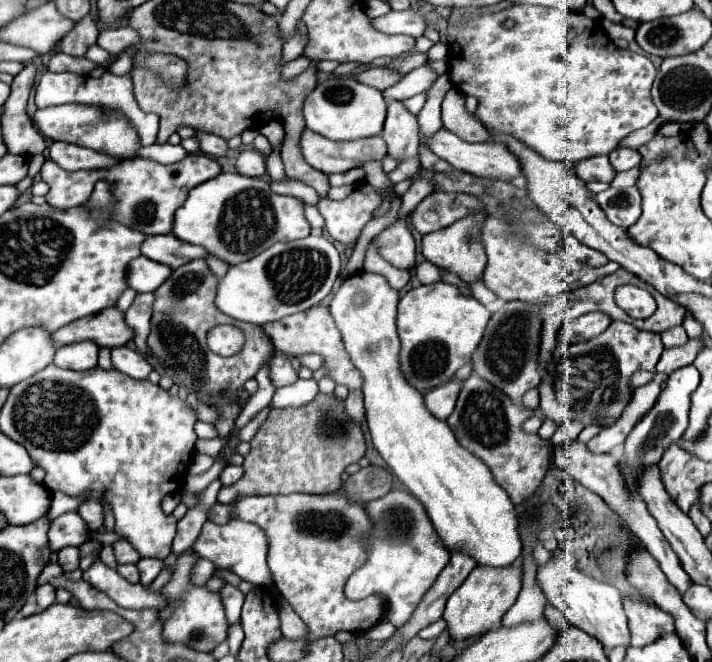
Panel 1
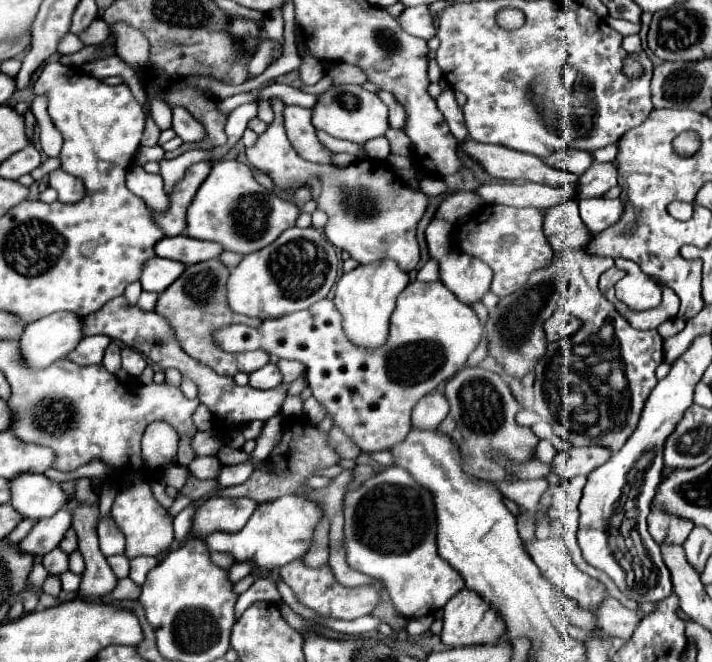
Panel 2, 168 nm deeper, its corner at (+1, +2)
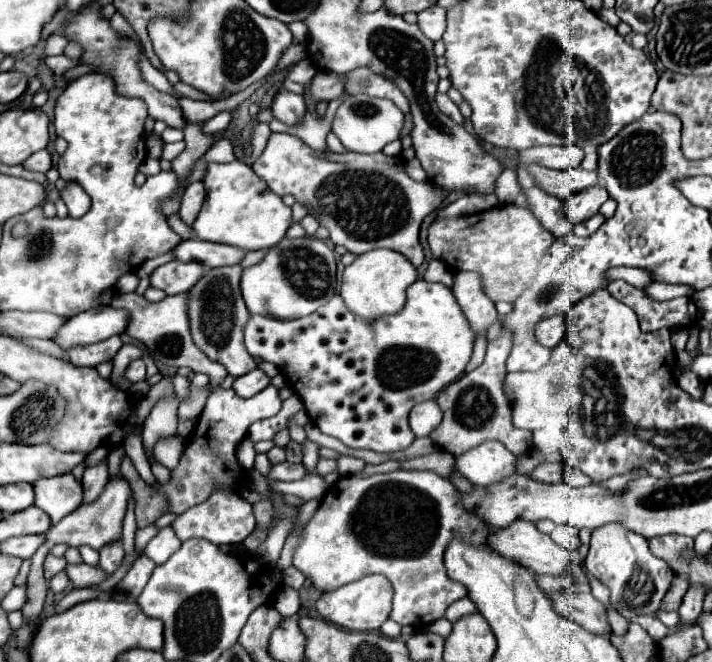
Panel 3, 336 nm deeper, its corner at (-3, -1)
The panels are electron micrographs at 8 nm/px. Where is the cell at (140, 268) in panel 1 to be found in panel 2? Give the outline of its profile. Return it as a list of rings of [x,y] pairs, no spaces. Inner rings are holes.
[[[155,256],[153,260],[149,260],[143,266],[141,286],[147,292],[163,292],[183,274],[185,268],[187,266],[183,262],[175,262],[175,260]]]

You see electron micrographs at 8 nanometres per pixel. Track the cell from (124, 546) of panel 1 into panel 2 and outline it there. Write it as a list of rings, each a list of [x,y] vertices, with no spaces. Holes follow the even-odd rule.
[[[111,516],[99,520],[97,534],[99,534],[101,552],[105,556],[113,556],[113,554],[123,554],[125,552],[125,536],[119,530],[119,526],[113,522]]]

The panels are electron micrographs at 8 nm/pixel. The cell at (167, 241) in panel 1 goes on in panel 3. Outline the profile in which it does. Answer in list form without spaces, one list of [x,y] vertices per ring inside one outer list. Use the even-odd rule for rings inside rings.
[[[187,239],[173,249],[173,255],[183,263],[197,261],[205,267],[225,267],[225,265],[237,265],[243,259],[245,251],[235,249],[231,245],[209,243],[203,239]]]

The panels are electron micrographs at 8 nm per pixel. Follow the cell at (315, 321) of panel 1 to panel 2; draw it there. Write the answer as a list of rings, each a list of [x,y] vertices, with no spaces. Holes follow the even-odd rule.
[[[411,282],[397,298],[397,308],[391,316],[389,338],[379,348],[359,348],[345,338],[341,314],[335,308],[331,298],[323,298],[309,306],[307,310],[263,320],[259,328],[251,326],[225,326],[215,332],[215,342],[227,352],[245,352],[245,350],[265,350],[267,354],[278,359],[297,360],[305,364],[305,376],[313,398],[325,408],[325,414],[333,418],[333,426],[339,426],[345,436],[361,448],[361,452],[377,452],[389,450],[397,442],[401,442],[411,430],[411,410],[413,406],[439,384],[447,382],[455,372],[463,368],[467,356],[477,348],[483,336],[481,322],[473,308],[463,306],[441,282]]]

